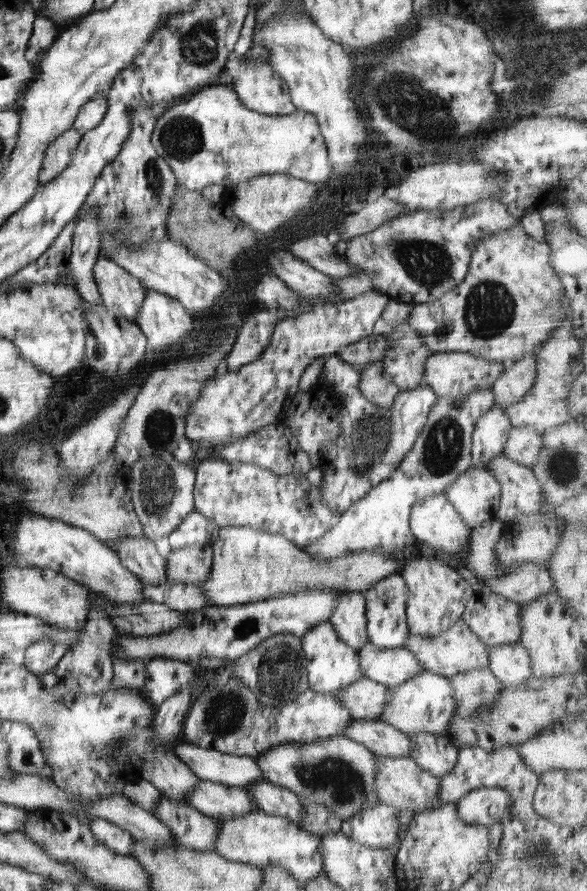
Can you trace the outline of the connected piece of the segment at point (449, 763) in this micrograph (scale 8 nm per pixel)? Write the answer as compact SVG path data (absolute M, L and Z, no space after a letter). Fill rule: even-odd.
M416 733L411 736L410 758L417 766L436 777L444 777L457 762L459 750L445 734Z

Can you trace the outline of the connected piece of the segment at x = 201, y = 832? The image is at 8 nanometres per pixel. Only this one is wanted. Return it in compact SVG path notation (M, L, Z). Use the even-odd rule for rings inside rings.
M160 796L156 809L150 811L168 825L182 847L202 853L214 853L214 844L221 831L221 822L202 814L194 807L172 802Z

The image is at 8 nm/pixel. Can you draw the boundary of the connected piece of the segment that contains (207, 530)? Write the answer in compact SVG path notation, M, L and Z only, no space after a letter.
M194 510L169 535L169 543L173 550L186 546L206 547L211 545L215 533L221 528L210 519Z

